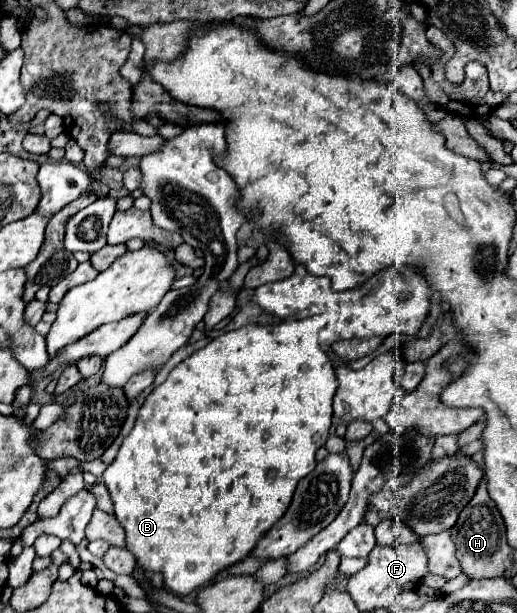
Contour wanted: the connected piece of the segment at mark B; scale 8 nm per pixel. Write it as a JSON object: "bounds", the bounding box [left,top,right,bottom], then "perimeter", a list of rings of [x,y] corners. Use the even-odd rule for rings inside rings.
{"bounds":[103,316,337,596],"perimeter":[[[311,316],[303,320],[287,320],[273,326],[257,326],[249,324],[239,330],[231,330],[227,334],[221,334],[219,338],[211,340],[205,348],[191,354],[187,360],[183,360],[179,366],[175,366],[169,374],[169,378],[157,386],[147,400],[143,402],[137,422],[129,436],[123,440],[117,458],[109,468],[103,472],[103,482],[109,488],[115,516],[125,528],[125,542],[127,550],[133,552],[137,558],[137,566],[143,566],[149,574],[163,574],[163,584],[167,590],[171,590],[177,596],[189,596],[197,592],[199,588],[215,582],[215,578],[229,566],[241,562],[247,558],[253,548],[257,546],[259,538],[285,514],[287,506],[291,504],[293,492],[301,478],[305,478],[311,470],[315,470],[315,454],[317,450],[327,442],[329,428],[333,424],[333,410],[331,410],[331,398],[337,390],[337,378],[331,366],[329,356],[323,352],[319,344],[319,330],[325,326],[323,316]]]}

